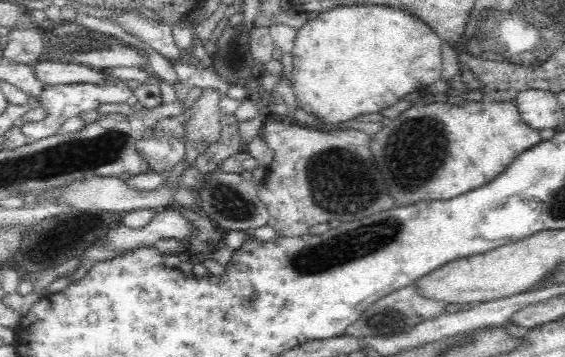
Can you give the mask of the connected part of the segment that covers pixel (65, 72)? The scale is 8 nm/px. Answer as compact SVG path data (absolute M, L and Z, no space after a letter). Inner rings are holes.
M42 57L37 63L33 64L35 77L44 85L56 85L59 83L78 84L78 83L103 83L104 76L111 75L111 69L98 70L89 66L71 62L60 62L49 60Z

